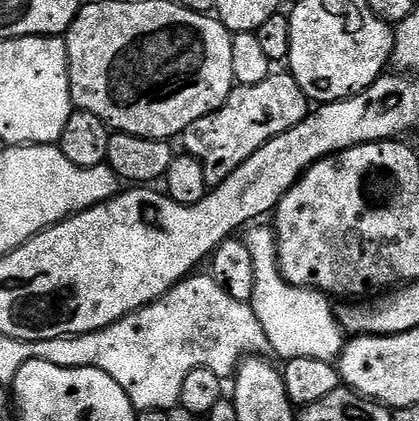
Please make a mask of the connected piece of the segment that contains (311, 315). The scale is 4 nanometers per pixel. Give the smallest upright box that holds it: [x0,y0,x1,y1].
[246,226,346,362]

